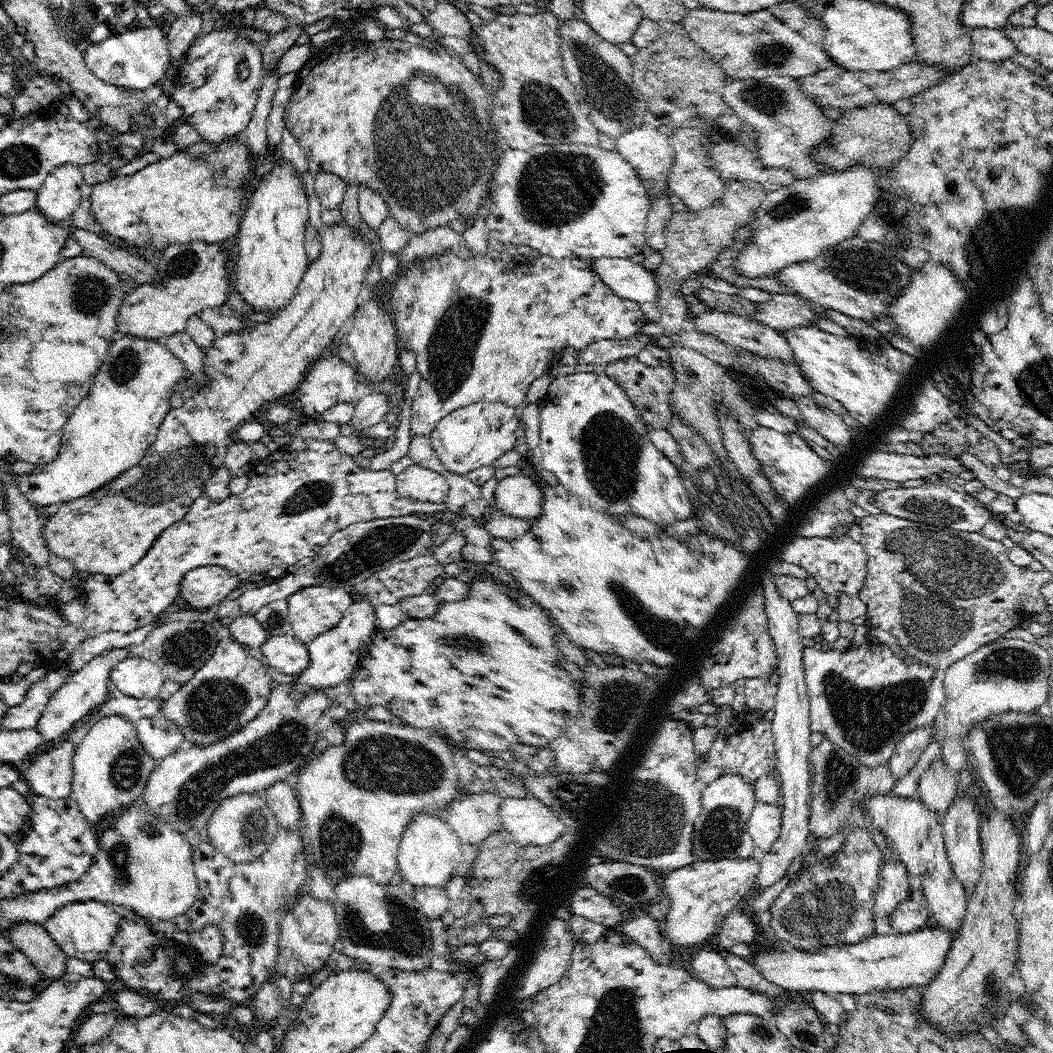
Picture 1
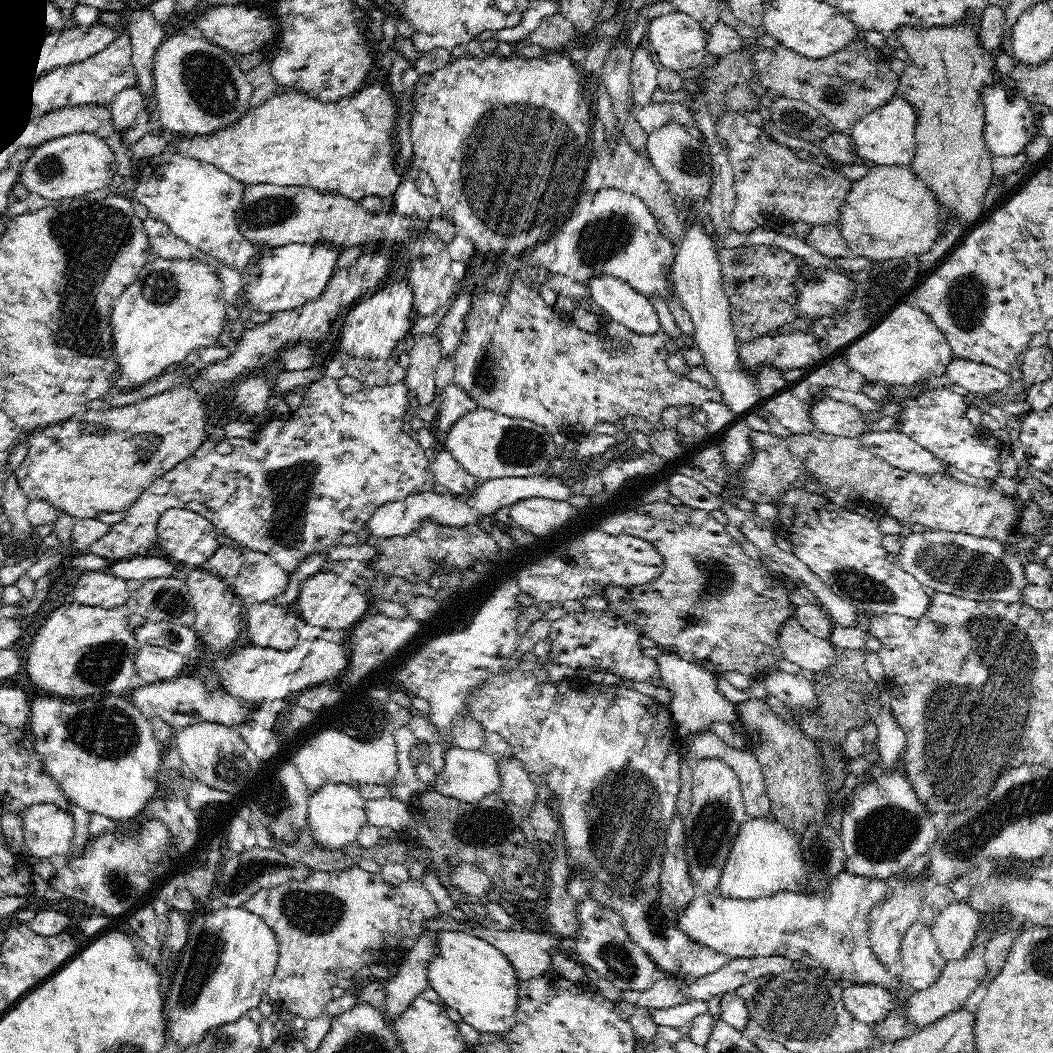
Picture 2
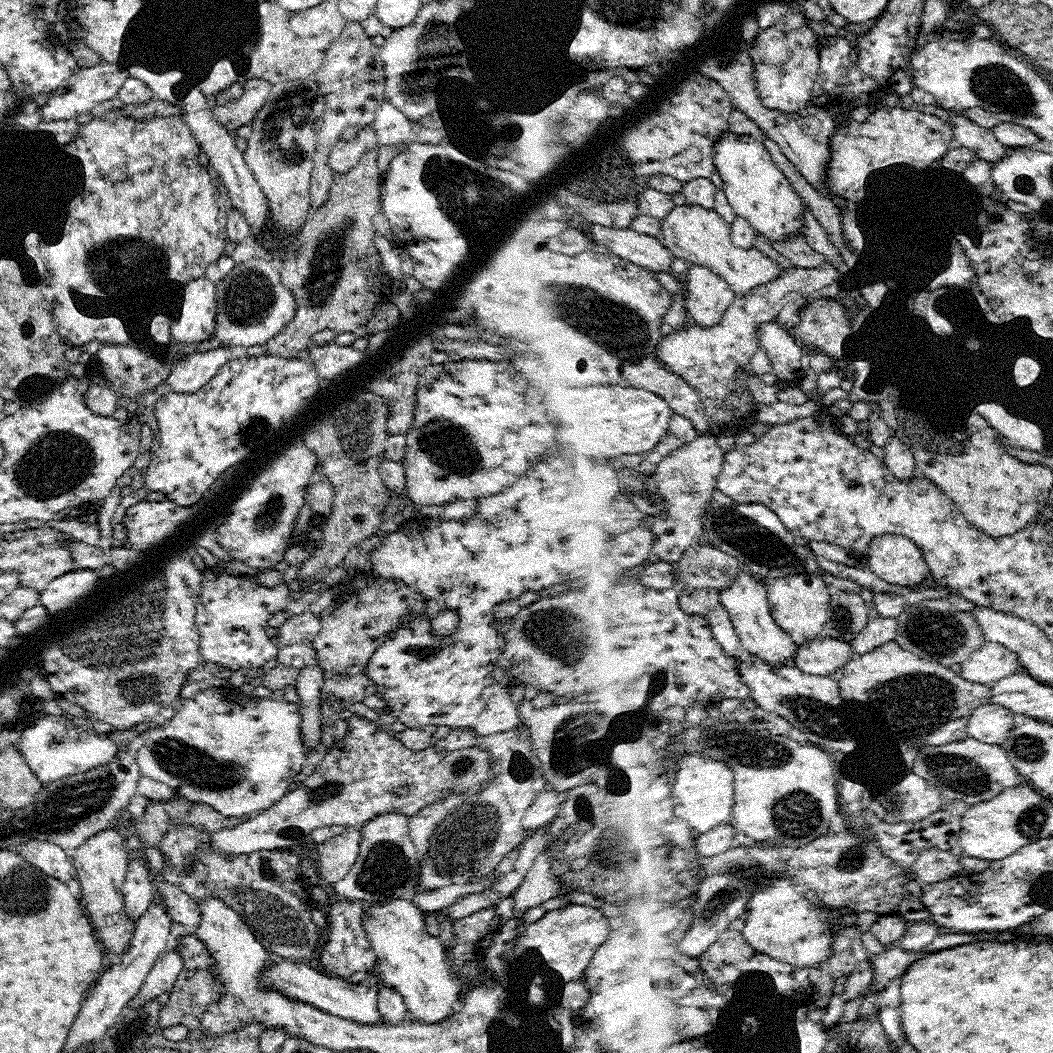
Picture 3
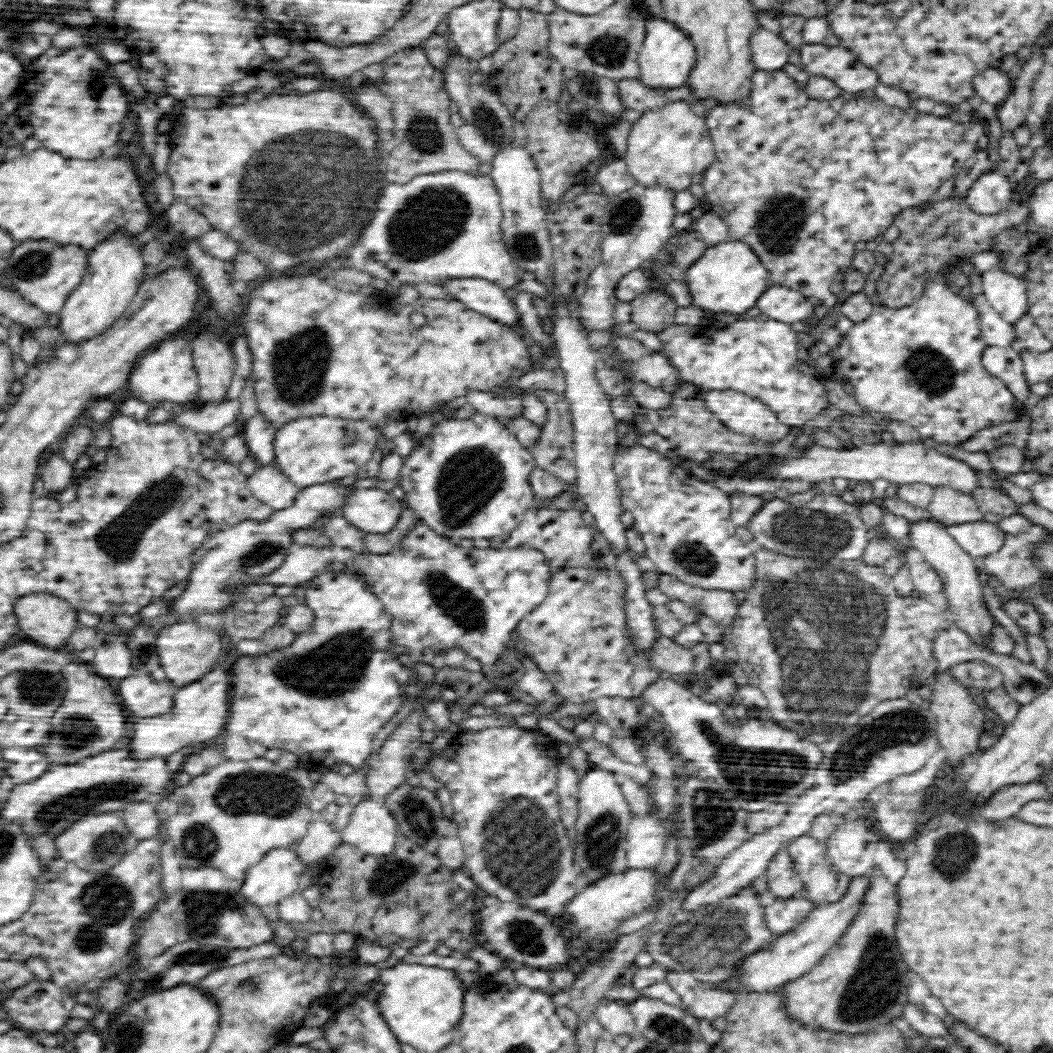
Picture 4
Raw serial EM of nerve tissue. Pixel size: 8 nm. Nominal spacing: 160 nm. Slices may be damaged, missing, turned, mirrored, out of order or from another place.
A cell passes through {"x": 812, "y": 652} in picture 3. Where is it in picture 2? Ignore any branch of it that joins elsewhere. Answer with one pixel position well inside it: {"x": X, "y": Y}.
{"x": 270, "y": 626}

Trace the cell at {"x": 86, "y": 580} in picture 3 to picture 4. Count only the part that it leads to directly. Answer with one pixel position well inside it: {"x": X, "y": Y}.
{"x": 955, "y": 568}

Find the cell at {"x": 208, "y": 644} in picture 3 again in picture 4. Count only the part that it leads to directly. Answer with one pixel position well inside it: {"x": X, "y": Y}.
{"x": 721, "y": 607}

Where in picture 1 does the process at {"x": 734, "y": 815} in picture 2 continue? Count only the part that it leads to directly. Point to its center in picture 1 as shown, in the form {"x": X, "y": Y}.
{"x": 728, "y": 801}

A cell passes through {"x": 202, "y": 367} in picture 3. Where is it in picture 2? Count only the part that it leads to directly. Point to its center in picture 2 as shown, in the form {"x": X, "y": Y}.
{"x": 976, "y": 378}

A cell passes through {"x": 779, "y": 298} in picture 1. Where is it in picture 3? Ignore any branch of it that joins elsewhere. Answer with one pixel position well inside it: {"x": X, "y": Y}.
{"x": 328, "y": 361}

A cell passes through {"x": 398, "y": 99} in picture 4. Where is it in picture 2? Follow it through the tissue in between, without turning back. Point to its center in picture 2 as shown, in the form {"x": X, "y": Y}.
{"x": 618, "y": 164}

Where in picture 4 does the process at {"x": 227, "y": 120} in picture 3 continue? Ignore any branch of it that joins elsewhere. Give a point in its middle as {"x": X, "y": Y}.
{"x": 634, "y": 97}

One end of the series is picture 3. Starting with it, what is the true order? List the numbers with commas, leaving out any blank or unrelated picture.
3, 1, 4, 2

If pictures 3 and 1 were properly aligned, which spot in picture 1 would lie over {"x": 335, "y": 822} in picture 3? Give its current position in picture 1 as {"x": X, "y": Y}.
{"x": 772, "y": 794}

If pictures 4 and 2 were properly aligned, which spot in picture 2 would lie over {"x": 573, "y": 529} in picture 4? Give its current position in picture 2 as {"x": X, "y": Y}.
{"x": 708, "y": 527}

